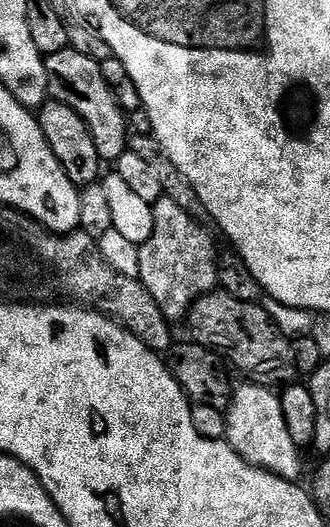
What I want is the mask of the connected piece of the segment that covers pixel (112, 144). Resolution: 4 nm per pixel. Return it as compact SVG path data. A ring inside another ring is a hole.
M70 47L44 57L44 61L50 97L71 106L71 110L87 122L87 130L91 130L91 138L95 138L99 158L103 162L115 162L130 147L129 124L125 121L128 120L126 112L107 86L107 78L103 78L100 63Z

